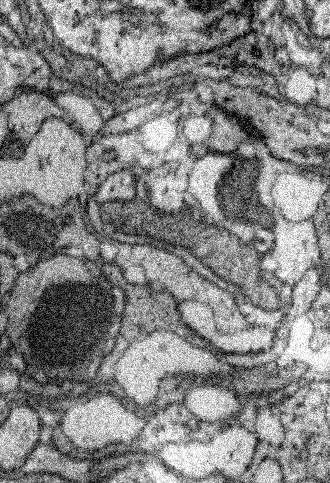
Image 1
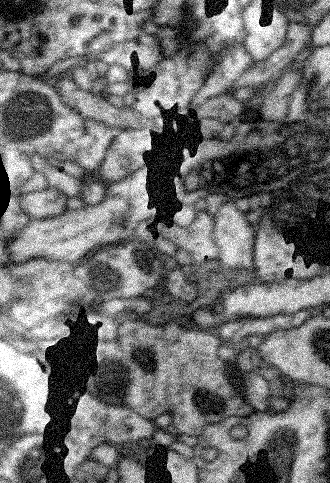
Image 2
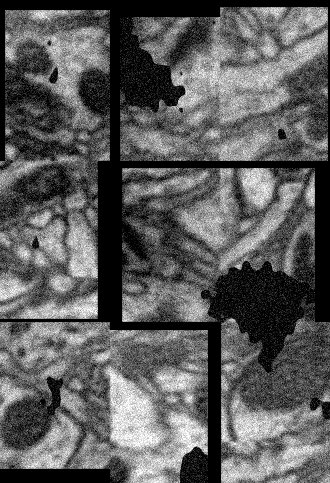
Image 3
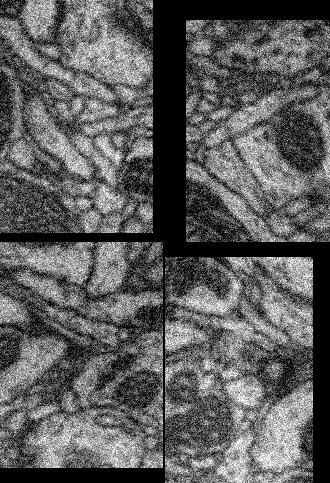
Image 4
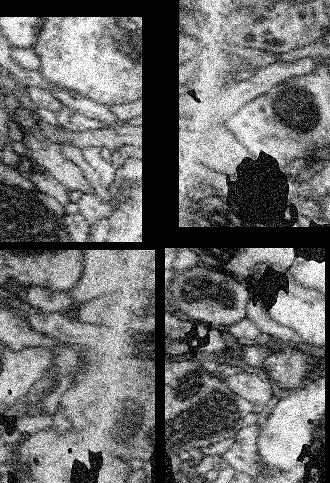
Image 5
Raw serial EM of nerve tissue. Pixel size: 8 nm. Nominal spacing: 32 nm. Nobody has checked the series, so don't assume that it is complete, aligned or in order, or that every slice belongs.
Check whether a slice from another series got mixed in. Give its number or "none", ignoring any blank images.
1

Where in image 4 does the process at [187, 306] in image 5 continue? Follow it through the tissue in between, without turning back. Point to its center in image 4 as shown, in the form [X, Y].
[200, 282]

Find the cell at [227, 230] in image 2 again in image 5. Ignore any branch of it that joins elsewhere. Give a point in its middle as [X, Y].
[103, 274]

